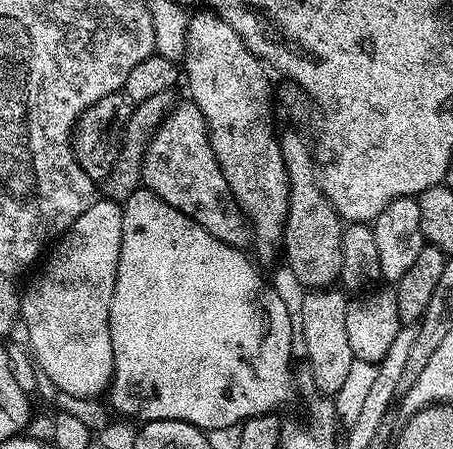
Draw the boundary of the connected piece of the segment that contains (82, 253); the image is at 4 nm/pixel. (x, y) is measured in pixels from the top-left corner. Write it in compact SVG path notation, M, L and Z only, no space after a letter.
M103 197L95 199L90 205L90 209L86 209L86 213L82 213L82 217L78 217L78 221L74 221L74 225L70 225L68 230L55 240L54 246L47 252L47 255L49 254L48 260L46 260L47 255L43 260L43 263L45 263L44 268L40 271L40 276L29 285L28 292L23 292L20 300L20 319L22 320L22 327L28 330L28 341L26 340L26 343L30 348L31 354L34 356L35 366L42 373L46 373L48 383L51 386L56 386L62 394L73 395L76 399L92 399L95 395L103 396L112 381L113 349L110 345L110 325L108 324L108 318L110 317L110 301L114 297L114 281L118 277L118 253L122 253L123 212L123 206L115 199L106 199Z

